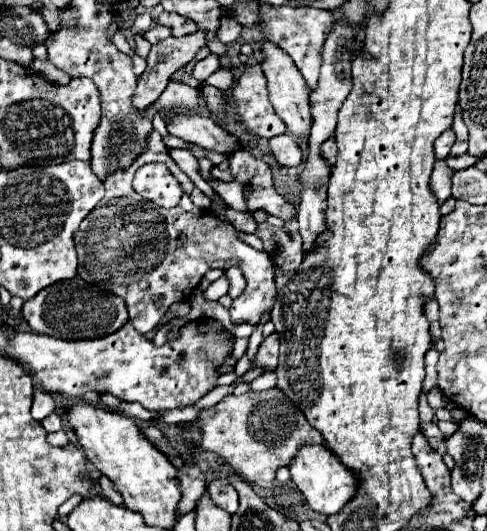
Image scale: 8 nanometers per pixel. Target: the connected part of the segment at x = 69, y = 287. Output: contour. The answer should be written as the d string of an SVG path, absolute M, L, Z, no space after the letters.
M74 276L72 280L60 280L40 290L32 300L24 302L22 316L34 332L62 340L102 338L106 334L116 332L128 320L122 298L112 292L102 292L100 288L82 282L78 276Z

